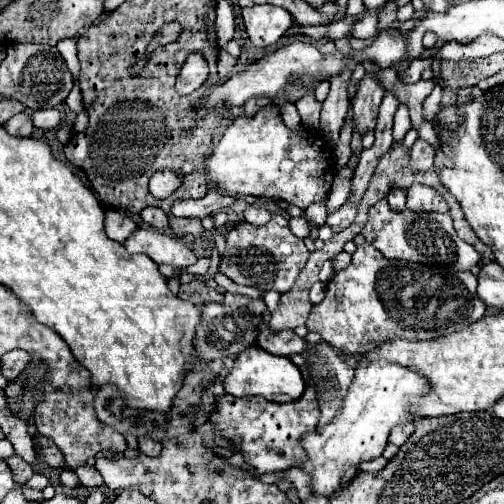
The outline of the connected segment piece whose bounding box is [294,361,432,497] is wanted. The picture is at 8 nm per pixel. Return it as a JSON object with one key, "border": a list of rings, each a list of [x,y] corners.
{"border":[[[368,361],[358,365],[354,369],[354,379],[348,387],[342,407],[336,411],[332,421],[322,431],[316,429],[304,433],[300,439],[302,449],[306,451],[306,461],[298,461],[294,467],[310,477],[310,491],[314,495],[332,497],[340,489],[340,483],[350,467],[360,471],[360,463],[380,457],[388,445],[390,431],[396,425],[416,421],[416,415],[408,409],[410,399],[422,397],[430,391],[432,385],[422,373],[400,363]]]}

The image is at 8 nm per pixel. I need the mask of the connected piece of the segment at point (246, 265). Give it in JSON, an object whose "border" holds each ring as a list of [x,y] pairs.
{"border":[[[274,213],[272,219],[262,227],[240,223],[226,235],[226,243],[228,243],[228,261],[226,259],[220,261],[220,271],[234,283],[250,285],[260,291],[270,289],[278,293],[290,291],[310,255],[304,241],[290,231],[288,219],[278,213]]]}

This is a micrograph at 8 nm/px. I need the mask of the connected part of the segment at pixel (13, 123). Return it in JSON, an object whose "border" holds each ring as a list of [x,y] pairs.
{"border":[[[18,113],[16,117],[12,117],[10,121],[4,123],[4,129],[6,129],[10,135],[16,135],[16,137],[30,137],[34,125],[32,125],[28,113]]]}

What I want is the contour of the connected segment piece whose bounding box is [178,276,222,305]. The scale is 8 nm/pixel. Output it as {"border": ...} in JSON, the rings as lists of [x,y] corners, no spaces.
{"border":[[[200,276],[186,286],[180,287],[180,297],[182,299],[192,299],[196,305],[204,305],[208,301],[214,303],[222,303],[222,293],[214,291],[208,286],[201,286],[205,282],[205,278]]]}

